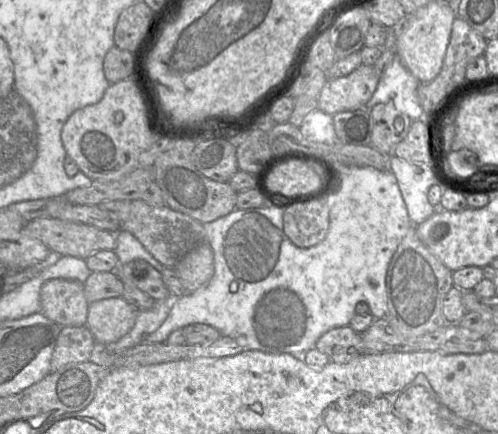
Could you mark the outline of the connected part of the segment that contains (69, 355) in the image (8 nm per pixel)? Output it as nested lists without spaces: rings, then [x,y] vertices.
[[[87,326],[61,327],[50,362],[50,372],[89,362],[96,340]]]

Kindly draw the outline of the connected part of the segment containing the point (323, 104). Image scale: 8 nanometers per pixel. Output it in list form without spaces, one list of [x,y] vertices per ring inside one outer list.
[[[361,65],[345,77],[329,79],[318,96],[317,109],[333,116],[365,108],[378,86],[379,78],[374,66]]]

